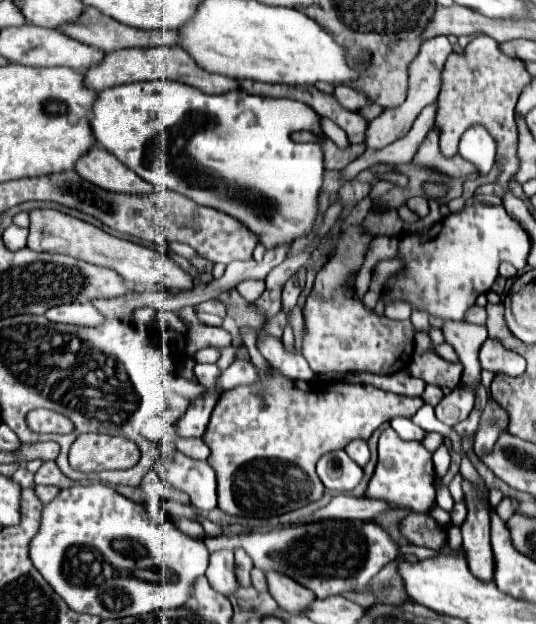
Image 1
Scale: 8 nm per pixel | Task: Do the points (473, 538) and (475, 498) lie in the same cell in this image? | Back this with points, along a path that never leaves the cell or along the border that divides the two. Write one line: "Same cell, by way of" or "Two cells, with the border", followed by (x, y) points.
Same cell, by way of (479, 535), (472, 519)

